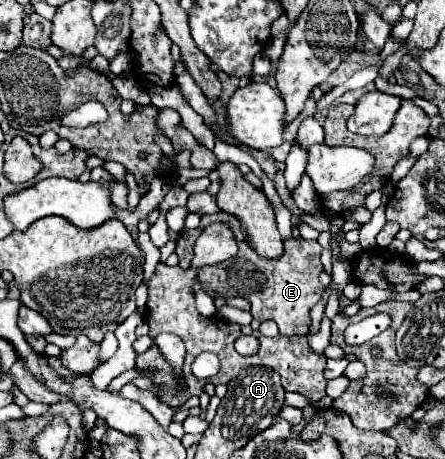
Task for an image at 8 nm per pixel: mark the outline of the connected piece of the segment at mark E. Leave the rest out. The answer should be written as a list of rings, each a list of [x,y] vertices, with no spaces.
[[[236,220],[234,226],[234,238],[238,238],[238,254],[214,264],[214,266],[202,266],[198,270],[198,280],[202,288],[210,296],[242,296],[250,302],[250,312],[260,322],[274,320],[278,324],[280,334],[284,336],[306,336],[310,330],[310,308],[322,298],[324,286],[320,284],[320,244],[316,240],[302,240],[302,238],[290,238],[284,242],[284,256],[280,260],[264,260],[262,256],[256,256],[252,248],[248,248],[244,240],[244,232]]]

